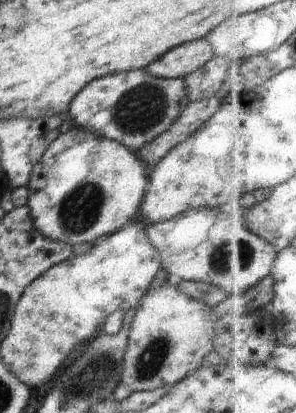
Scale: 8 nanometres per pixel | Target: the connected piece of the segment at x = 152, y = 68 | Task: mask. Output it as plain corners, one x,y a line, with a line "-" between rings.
197,39
172,48
146,68
157,78
185,78
189,73
200,69
215,56
207,39

